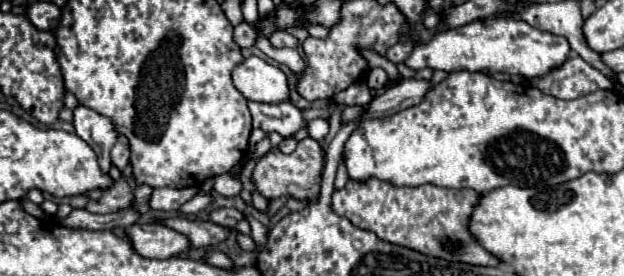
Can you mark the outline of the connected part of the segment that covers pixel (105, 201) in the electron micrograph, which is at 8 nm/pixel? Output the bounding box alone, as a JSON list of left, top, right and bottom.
[87,177,133,213]

